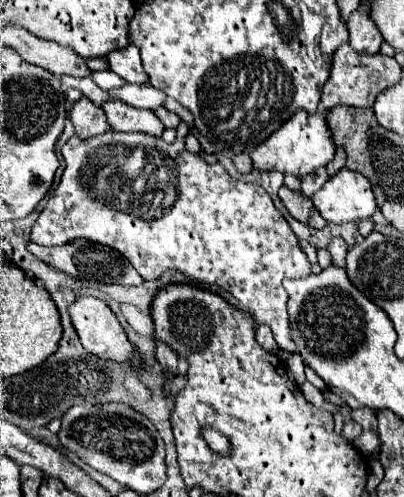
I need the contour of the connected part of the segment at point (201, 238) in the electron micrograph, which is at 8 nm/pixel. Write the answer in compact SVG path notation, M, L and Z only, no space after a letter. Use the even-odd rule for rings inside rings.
M181 123L177 141L171 145L161 137L157 139L145 133L107 131L89 141L71 137L63 145L63 159L67 167L61 183L31 227L31 241L53 247L75 239L87 239L125 255L137 273L147 281L159 279L167 269L177 269L199 285L219 285L237 299L239 309L249 313L255 323L271 327L279 349L295 353L297 347L291 339L287 315L287 291L281 283L283 279L309 275L309 261L267 191L257 183L245 183L231 177L219 163L209 165L203 157L189 153L185 149L187 133L187 125ZM113 143L143 147L145 151L155 153L155 159L161 157L161 187L153 191L163 193L165 201L173 195L175 161L175 201L167 207L115 209L97 199L93 187L85 187L81 181L81 169L87 165L93 149Z

